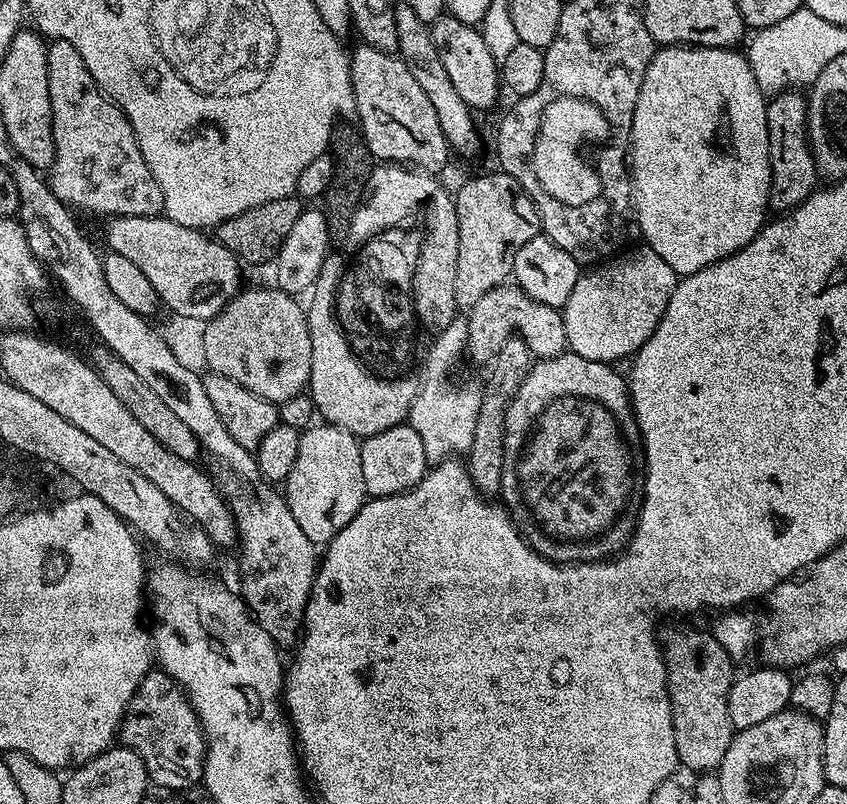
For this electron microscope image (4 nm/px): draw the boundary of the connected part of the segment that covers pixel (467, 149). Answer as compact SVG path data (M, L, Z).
M403 6L396 9L396 29L398 30L398 46L396 52L400 60L410 70L426 93L430 106L434 106L434 114L438 114L438 126L442 126L442 134L446 138L449 149L460 156L472 156L480 148L480 132L476 129L474 110L458 95L458 89L450 83L450 74L446 74L446 66L442 66L442 58L438 58L438 50L434 46L434 38L429 25L414 14L414 10Z

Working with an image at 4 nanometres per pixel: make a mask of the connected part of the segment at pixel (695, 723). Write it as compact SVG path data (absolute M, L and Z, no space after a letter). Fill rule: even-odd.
M668 628L662 632L662 651L668 675L668 697L674 722L676 758L693 774L719 769L734 729L730 722L728 699L734 679L734 661L716 642L711 631L700 628Z

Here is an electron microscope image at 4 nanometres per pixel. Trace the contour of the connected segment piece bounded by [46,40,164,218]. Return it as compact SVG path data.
M53 40L48 44L46 54L48 71L48 89L52 103L52 133L54 134L54 162L50 169L52 192L58 199L73 209L81 208L84 212L97 212L103 218L113 216L154 216L163 209L162 190L138 150L134 130L124 116L124 112L113 104L99 88L96 87L82 54L65 40Z

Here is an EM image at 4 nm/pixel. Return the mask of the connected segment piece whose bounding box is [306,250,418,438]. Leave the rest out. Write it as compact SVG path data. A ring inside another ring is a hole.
M336 250L329 251L328 257L322 262L322 270L318 270L316 283L310 289L312 301L306 304L308 329L310 330L310 378L307 391L323 423L338 426L350 433L353 438L363 438L382 434L382 430L390 430L390 426L405 423L411 409L411 402L416 396L418 384L415 379L411 380L411 375L408 374L395 378L381 378L373 374L348 345L348 340L340 328L340 319L336 317L336 287L344 277L345 267L346 260L343 260Z

